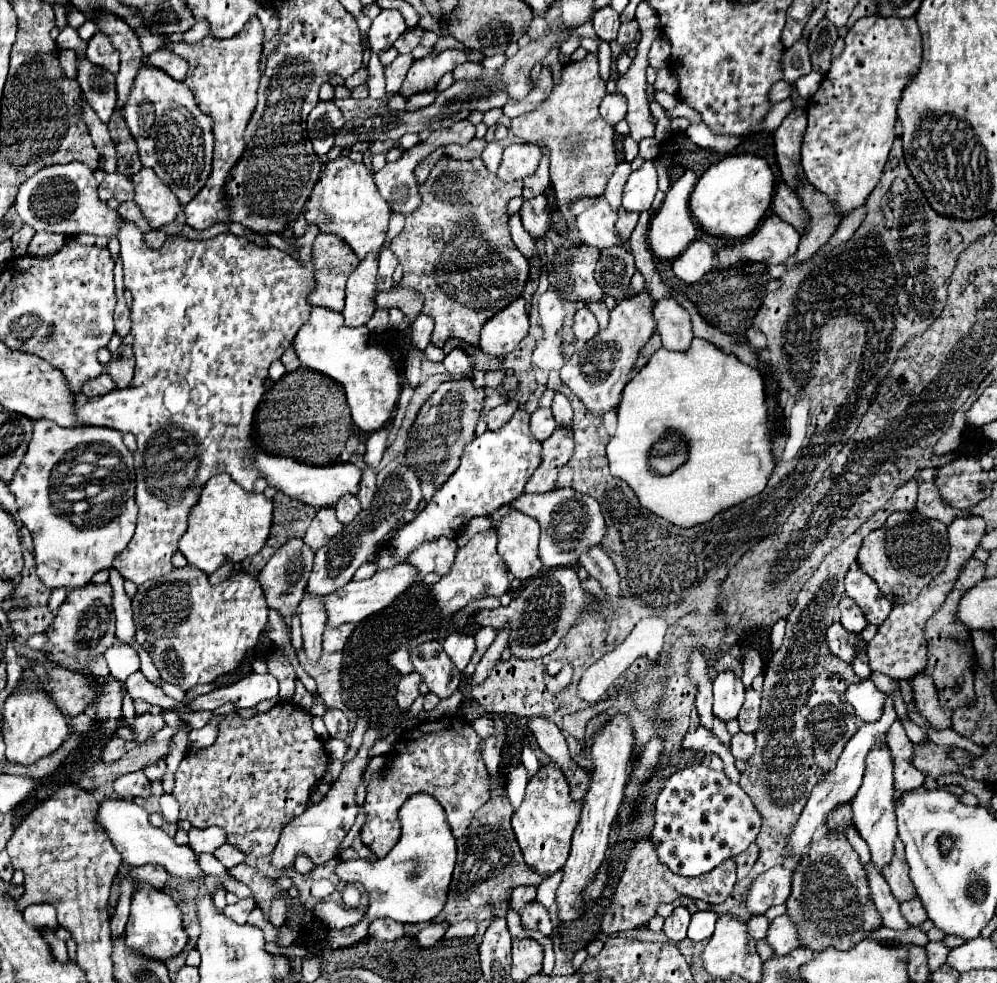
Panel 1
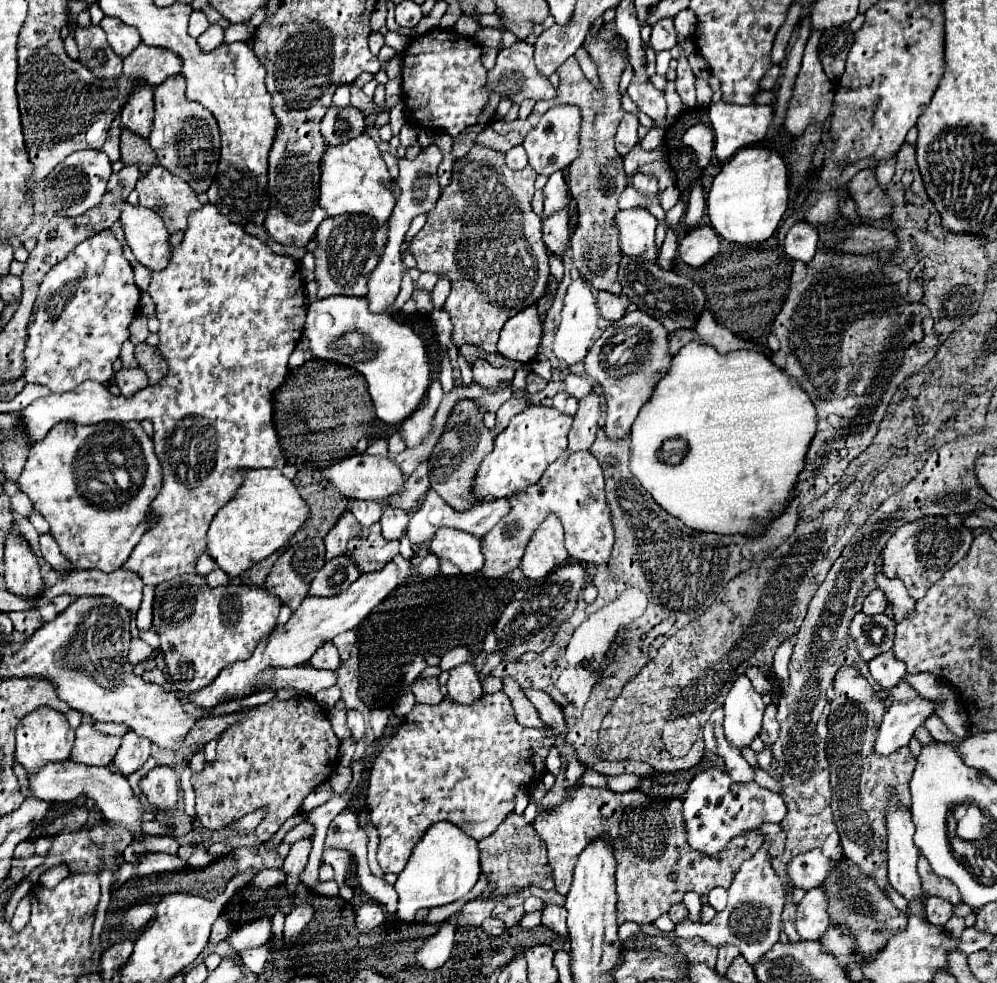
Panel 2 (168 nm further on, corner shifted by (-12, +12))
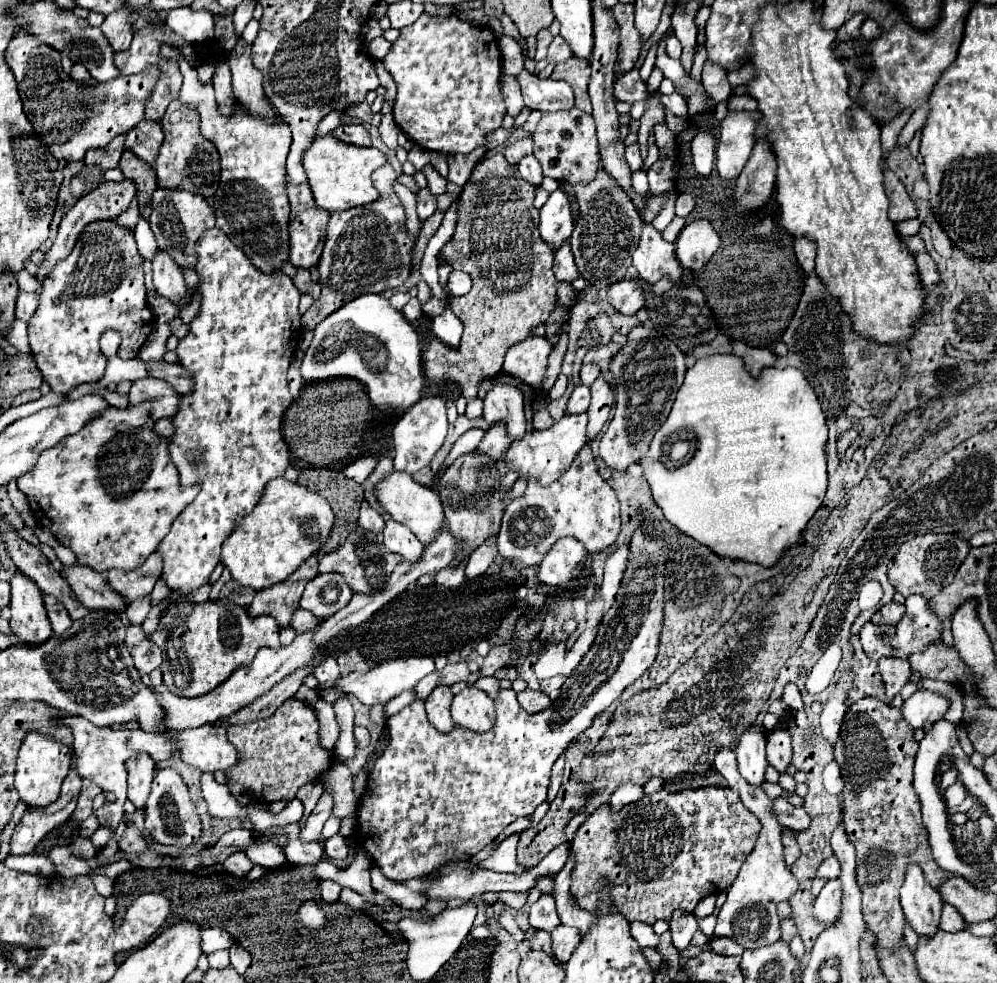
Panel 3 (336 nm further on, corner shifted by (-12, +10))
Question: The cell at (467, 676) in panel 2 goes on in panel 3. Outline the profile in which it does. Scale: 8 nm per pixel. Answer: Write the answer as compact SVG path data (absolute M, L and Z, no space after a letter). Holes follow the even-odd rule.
M467 686L461 694L455 696L451 706L453 722L473 732L487 732L495 724L495 704L479 688Z

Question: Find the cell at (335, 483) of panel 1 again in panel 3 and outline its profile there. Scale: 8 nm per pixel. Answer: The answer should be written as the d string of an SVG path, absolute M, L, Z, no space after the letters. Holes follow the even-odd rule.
M393 472L385 480L381 480L377 484L377 496L379 496L379 502L383 504L383 508L391 514L391 518L405 524L417 536L417 540L421 544L433 542L433 536L437 536L437 532L441 532L441 528L445 528L445 512L443 512L439 494L429 486L417 484L405 472Z

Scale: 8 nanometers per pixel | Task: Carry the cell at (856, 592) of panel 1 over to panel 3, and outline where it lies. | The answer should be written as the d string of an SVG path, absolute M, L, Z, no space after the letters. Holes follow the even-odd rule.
M913 594L905 600L905 616L899 620L897 634L893 640L893 656L909 660L913 652L941 640L941 622L937 614L929 608L927 600L919 594Z

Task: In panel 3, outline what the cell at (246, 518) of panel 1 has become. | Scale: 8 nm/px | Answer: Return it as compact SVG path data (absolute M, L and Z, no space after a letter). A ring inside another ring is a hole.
M275 478L267 484L255 510L245 516L237 530L225 540L221 548L221 562L239 584L253 590L269 588L285 582L299 564L309 560L309 556L317 556L321 544L331 536L333 524L333 510L323 496L289 482L287 478Z

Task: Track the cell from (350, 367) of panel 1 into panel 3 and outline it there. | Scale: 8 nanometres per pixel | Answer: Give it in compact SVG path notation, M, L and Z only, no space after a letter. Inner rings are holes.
M365 294L317 324L301 364L303 384L317 384L317 380L327 378L361 380L367 386L371 402L383 414L403 414L421 400L425 376L419 336L405 316L387 302L381 294Z

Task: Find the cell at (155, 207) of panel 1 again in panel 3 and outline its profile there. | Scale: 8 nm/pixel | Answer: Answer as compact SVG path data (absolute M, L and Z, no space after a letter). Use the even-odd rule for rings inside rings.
M157 188L153 194L153 212L149 218L151 230L159 242L159 248L169 252L173 256L173 262L183 270L193 270L193 264L197 264L197 252L195 242L201 238L201 234L215 226L215 210L211 204L207 204L205 198L185 192L185 190L163 190Z

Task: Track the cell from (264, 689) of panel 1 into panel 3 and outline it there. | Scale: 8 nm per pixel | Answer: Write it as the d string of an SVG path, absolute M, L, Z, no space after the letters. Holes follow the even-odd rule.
M411 656L411 658L405 658L405 660L387 660L375 668L371 668L369 672L365 674L359 674L359 672L351 672L349 676L345 678L339 678L339 684L337 688L341 688L343 692L347 694L353 694L359 702L363 702L365 706L375 706L375 704L385 704L389 702L391 698L395 698L397 694L401 694L403 690L413 690L415 684L425 678L427 674L431 674L435 670L435 664L433 664L433 658L431 656Z

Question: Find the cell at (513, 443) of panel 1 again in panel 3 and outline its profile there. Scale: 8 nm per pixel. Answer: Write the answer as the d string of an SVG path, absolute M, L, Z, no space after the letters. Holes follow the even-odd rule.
M585 412L577 414L577 416L567 414L559 422L555 422L549 430L535 430L531 434L525 434L523 440L513 442L503 458L507 460L509 468L519 470L521 478L529 478L529 480L537 478L541 486L547 486L569 468L569 464L577 456L577 450L581 450L587 444L587 440L585 440L587 422L589 422L589 418Z

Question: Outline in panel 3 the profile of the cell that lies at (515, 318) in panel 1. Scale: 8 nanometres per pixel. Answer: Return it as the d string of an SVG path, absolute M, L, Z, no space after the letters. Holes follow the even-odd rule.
M529 336L525 342L509 348L503 372L521 380L533 390L541 390L545 382L549 352L551 352L551 342L547 338Z

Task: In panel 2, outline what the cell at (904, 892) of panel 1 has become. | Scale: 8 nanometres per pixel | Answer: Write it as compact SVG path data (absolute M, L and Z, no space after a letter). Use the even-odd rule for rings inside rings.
M921 854L919 862L917 862L917 870L919 870L919 878L921 878L921 886L925 890L925 894L929 896L941 896L945 900L949 900L951 904L959 904L959 894L957 894L957 886L951 884L947 878L939 878L933 874L933 870L929 868L927 858Z

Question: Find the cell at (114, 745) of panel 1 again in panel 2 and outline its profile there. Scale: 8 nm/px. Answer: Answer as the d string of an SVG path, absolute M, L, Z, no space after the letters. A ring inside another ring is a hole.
M129 730L121 740L121 746L115 754L113 764L117 772L121 772L123 776L129 776L131 772L139 770L149 756L151 756L151 742L147 738L137 736L133 730Z

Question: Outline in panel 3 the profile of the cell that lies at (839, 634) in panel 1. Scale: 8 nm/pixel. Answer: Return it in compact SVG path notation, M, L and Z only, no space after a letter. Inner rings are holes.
M865 624L861 630L861 644L871 660L879 660L883 656L893 656L891 640L895 636L895 626L875 626Z

